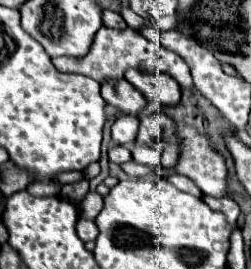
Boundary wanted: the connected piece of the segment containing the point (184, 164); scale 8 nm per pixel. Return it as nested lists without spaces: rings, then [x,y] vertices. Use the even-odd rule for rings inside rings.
[[[177,123],[177,125],[181,133],[183,151],[175,171],[193,179],[205,195],[211,197],[227,195],[225,159],[211,147],[205,135],[199,135],[193,127],[185,123]]]

